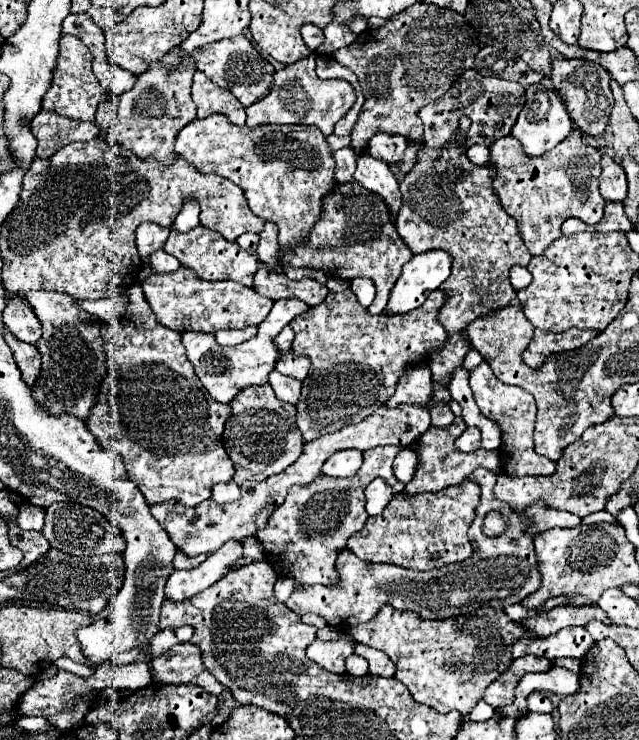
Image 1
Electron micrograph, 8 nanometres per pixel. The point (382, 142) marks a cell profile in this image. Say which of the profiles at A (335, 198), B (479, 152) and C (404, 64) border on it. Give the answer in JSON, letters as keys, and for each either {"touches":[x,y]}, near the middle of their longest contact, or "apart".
{"A":"apart","B":"apart","C":{"touches":[385,132]}}

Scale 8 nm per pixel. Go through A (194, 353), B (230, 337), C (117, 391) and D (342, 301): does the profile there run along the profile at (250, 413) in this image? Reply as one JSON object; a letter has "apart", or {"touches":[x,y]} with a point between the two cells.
{"A":{"touches":[245,389]},"B":"apart","C":{"touches":[224,445]},"D":{"touches":[297,425]}}

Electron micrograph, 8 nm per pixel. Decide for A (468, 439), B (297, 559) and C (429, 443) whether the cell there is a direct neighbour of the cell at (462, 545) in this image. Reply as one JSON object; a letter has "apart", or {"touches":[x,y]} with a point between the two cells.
{"A":"apart","B":{"touches":[357,532]},"C":{"touches":[435,491]}}

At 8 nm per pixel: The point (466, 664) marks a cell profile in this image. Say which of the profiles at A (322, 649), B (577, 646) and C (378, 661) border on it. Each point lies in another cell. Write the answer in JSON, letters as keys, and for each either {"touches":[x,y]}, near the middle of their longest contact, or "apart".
{"A":{"touches":[351,636]},"B":{"touches":[518,639]},"C":{"touches":[382,652]}}

